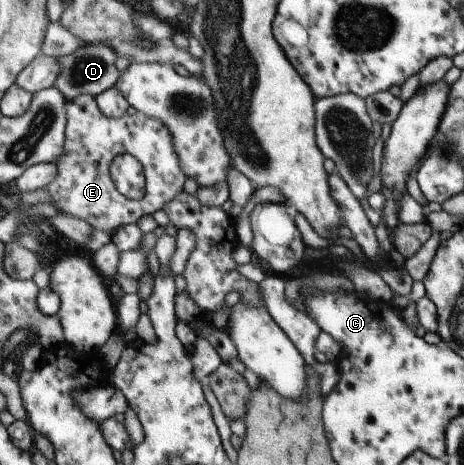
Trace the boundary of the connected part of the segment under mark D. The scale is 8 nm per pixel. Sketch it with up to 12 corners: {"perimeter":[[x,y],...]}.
{"perimeter":[[108,40],[58,58],[67,102],[102,95],[121,71]]}

